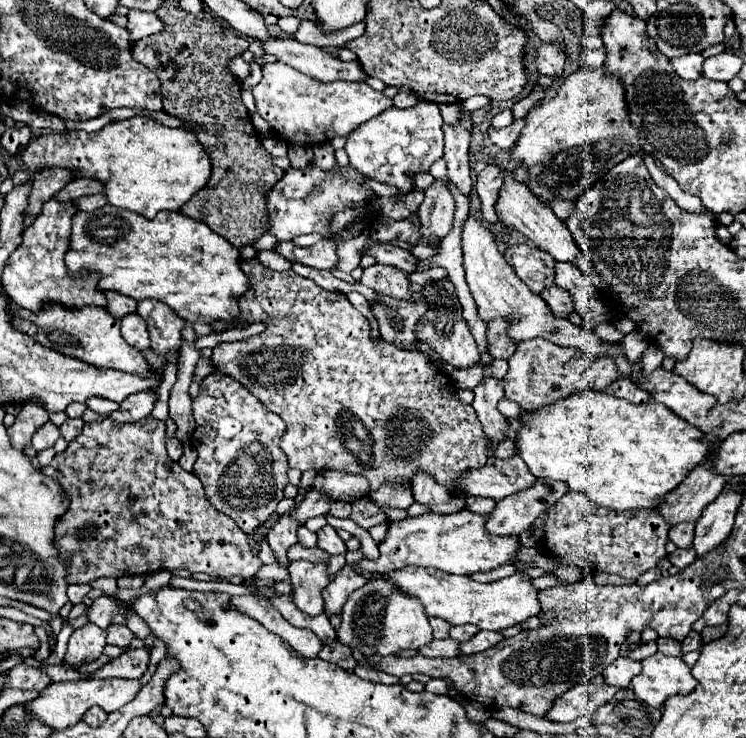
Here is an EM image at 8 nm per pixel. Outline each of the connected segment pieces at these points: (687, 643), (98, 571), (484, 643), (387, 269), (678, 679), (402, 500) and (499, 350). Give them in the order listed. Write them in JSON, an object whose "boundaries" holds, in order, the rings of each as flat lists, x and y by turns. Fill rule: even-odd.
{"boundaries":[[[690,632,684,640,682,640,682,654,688,654,692,650,698,650,702,646,702,638,698,632]],[[144,418,138,424,114,424,112,420,88,422,68,448,54,456,44,474,56,478,68,496,68,510,54,526,54,546,58,560,68,568,68,584,90,584,98,578,122,578,134,574,154,574,158,570,188,570,230,580,234,576,252,578,262,562,250,552,248,536,206,500,202,482,180,468,166,454,166,426,160,420]],[[480,630,474,638,460,642,460,654,476,654,482,652,494,644,498,644,498,640,502,640,500,632,490,632,490,630]],[[374,264,370,268,364,270,360,282,376,292,384,292,388,296,394,298,410,298,410,280,406,276,406,272,394,268,394,266,382,266,382,264]],[[656,652,642,660,642,672,632,680,632,690,648,706,660,708,674,694,688,694,696,686,690,666,682,658,670,658]],[[390,486,390,488,380,488,378,492,370,492,370,498,374,500,374,504,382,506,392,506,392,508,408,508,414,498,412,498,412,490,410,488,398,488,398,486]],[[500,316,500,318,492,318,488,322,488,352,492,358,500,358,500,360,508,360,514,350,516,350,516,342,508,336,508,326,510,320,508,316]]]}

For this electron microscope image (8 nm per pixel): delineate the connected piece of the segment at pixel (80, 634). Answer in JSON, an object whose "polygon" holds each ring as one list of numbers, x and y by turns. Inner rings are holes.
{"polygon":[[86,624,72,632,68,640,66,660,70,664,84,664,96,660,106,646,106,630,98,628,96,624]]}

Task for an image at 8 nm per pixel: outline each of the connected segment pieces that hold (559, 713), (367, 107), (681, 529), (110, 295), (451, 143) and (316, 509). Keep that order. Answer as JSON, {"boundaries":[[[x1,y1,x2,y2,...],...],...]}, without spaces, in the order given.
{"boundaries":[[[600,678,580,682,562,696,558,696,544,718,554,722,572,722,580,716,596,712,596,708,610,702,616,692,616,686,608,686]],[[264,64,262,80,254,86,256,112,286,144,320,144,334,136,348,136,358,124,388,110,392,100,380,96,366,82,320,82,282,64]],[[682,522,670,528,670,540,678,546,678,548,692,548,692,540,694,540,694,524,690,522]],[[104,292,106,294,106,300,108,300,108,306,106,310,116,316,116,318,122,318,130,312,136,312,136,300,128,298,128,296,122,296,122,294,116,294,116,292]],[[462,104,460,108,460,118,454,124,444,124,444,160,448,164,448,178,458,186,460,192,466,196,470,194,472,180,470,180,470,166,468,166,468,146,472,138,472,112,468,112]],[[312,488,306,492,304,500,294,506,294,510,290,512,290,518,296,520,298,524,304,524,312,516,328,514,328,510,330,510,330,500,320,490]]]}

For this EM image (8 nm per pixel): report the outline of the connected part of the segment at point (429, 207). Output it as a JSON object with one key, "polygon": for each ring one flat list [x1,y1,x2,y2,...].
{"polygon":[[434,180,434,184,426,190,426,198,418,208,418,216,422,220,420,236,434,240,434,248,440,246,444,236,452,230,454,220,454,198,444,186,442,180]]}

